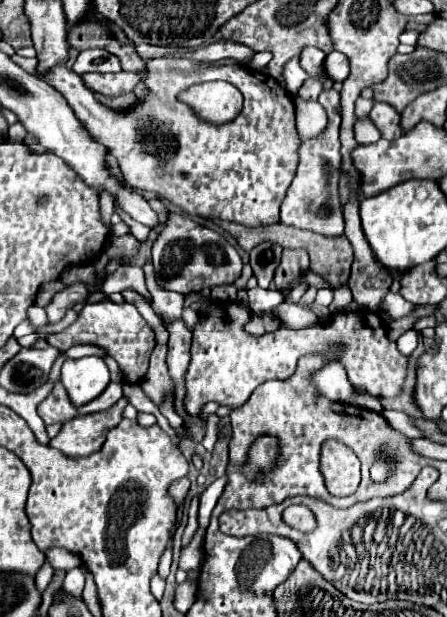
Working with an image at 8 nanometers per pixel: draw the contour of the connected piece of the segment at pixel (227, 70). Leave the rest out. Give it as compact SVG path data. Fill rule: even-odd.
M175 57L153 59L149 61L149 77L145 79L149 91L147 103L137 105L133 111L127 113L111 111L95 101L93 93L83 85L81 77L67 67L53 67L45 75L45 81L59 89L59 93L63 93L79 121L83 121L85 129L89 129L91 137L105 145L109 153L117 157L119 167L125 175L125 183L129 187L155 191L197 217L219 217L247 227L279 223L279 205L295 177L295 169L299 163L297 149L301 139L295 129L293 101L287 91L279 89L279 83L271 75L263 75L241 65L213 65ZM217 79L233 83L245 97L241 113L225 125L211 125L209 121L203 121L191 111L189 105L177 101L177 95L191 85Z

